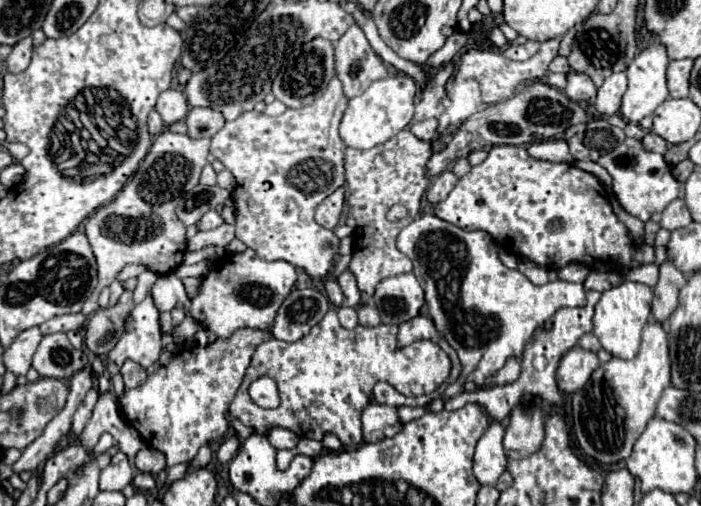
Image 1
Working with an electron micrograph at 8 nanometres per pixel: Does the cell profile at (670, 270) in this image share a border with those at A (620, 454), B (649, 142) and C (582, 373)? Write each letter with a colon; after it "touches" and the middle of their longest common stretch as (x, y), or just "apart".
A: touches (657, 322)
B: apart
C: apart

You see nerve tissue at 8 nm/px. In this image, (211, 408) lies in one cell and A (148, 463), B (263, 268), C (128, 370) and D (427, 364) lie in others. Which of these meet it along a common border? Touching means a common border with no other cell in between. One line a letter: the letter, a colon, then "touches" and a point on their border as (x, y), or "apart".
A: touches (160, 452)
B: touches (239, 328)
C: touches (140, 385)
D: touches (244, 375)

